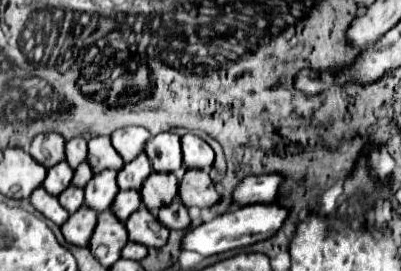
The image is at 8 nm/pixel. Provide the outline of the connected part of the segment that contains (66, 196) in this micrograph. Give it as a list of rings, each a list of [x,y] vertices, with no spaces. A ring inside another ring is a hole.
[[[70,184],[60,196],[58,196],[60,204],[68,210],[68,212],[76,212],[76,208],[80,208],[84,204],[84,190]]]

